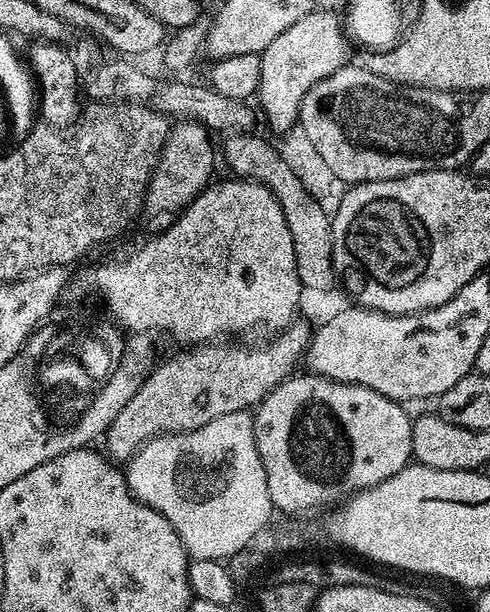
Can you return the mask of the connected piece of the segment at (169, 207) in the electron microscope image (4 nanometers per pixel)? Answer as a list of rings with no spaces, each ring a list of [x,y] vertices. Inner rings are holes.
[[[180,120],[168,131],[168,139],[160,153],[156,167],[152,170],[152,178],[148,181],[148,192],[144,195],[143,213],[157,218],[160,224],[172,221],[174,215],[189,206],[209,185],[213,177],[212,165],[218,162],[218,154],[212,151],[212,138],[208,127],[200,122]],[[209,177],[209,178],[208,178]]]

